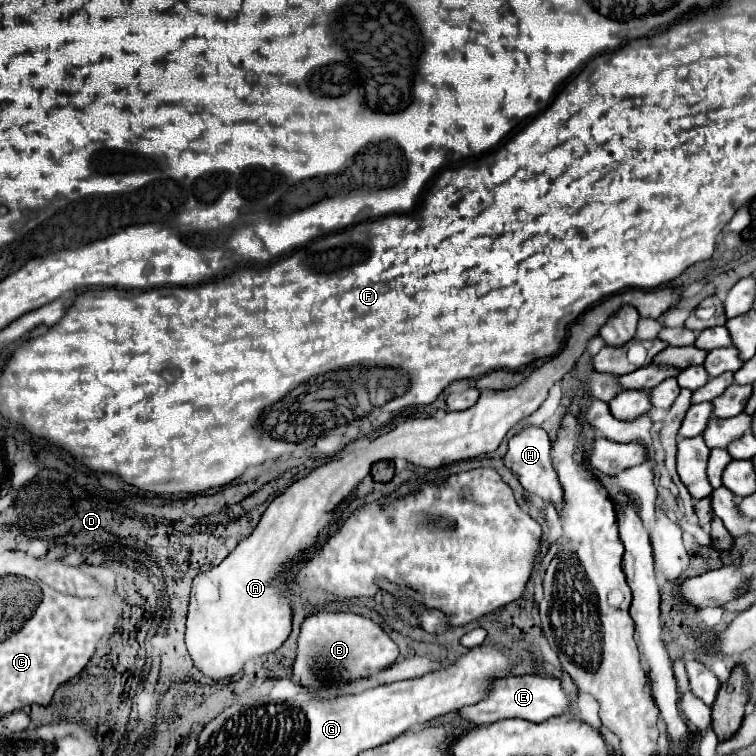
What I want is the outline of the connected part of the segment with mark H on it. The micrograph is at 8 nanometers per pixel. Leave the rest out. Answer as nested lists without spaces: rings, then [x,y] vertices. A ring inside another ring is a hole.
[[[533,426],[533,428],[527,428],[527,430],[515,434],[509,440],[509,450],[507,450],[503,460],[505,460],[505,466],[513,474],[519,476],[519,482],[527,492],[531,492],[531,494],[543,498],[545,502],[553,504],[557,510],[563,508],[563,502],[565,502],[563,500],[563,488],[561,488],[557,472],[555,472],[555,468],[551,464],[551,442],[549,442],[549,436],[547,436],[547,432],[543,428]]]

